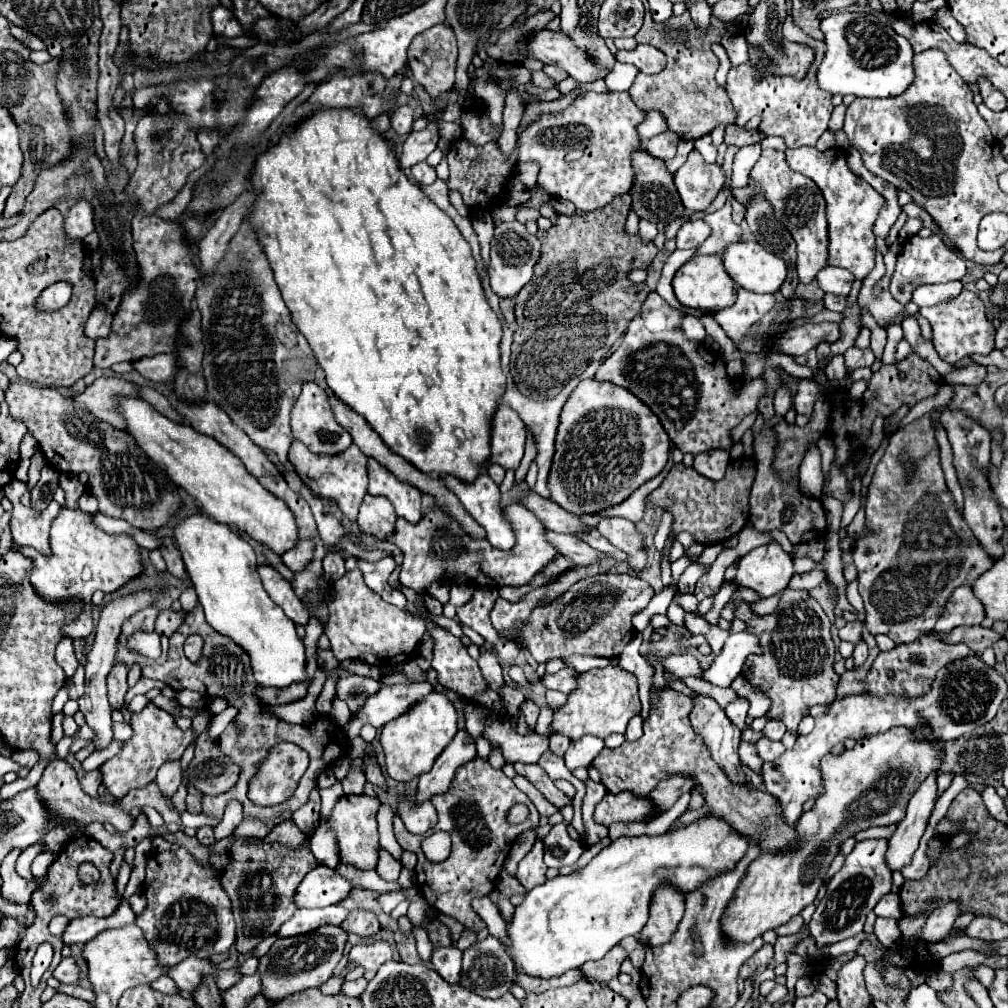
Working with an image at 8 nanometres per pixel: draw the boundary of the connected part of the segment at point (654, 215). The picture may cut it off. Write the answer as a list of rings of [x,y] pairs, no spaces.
[[[637,149],[631,153],[631,167],[635,171],[635,179],[631,185],[631,211],[645,221],[651,223],[671,223],[679,217],[683,217],[683,203],[679,199],[679,193],[673,185],[673,175],[667,171],[665,163],[653,155],[649,155],[645,149]]]

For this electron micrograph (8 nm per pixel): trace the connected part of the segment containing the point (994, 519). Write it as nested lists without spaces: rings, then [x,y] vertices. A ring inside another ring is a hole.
[[[945,409],[941,415],[943,427],[947,429],[949,441],[953,445],[953,455],[955,455],[955,469],[957,469],[957,477],[959,483],[963,487],[963,495],[965,495],[965,507],[963,507],[963,515],[967,519],[967,523],[971,523],[971,529],[975,531],[975,537],[979,539],[979,543],[983,543],[983,547],[987,547],[987,551],[991,551],[991,555],[995,555],[997,559],[1005,553],[999,551],[999,535],[1003,535],[1003,521],[991,491],[991,485],[987,483],[987,471],[991,471],[991,437],[989,433],[973,419],[969,419],[963,411],[949,411]]]

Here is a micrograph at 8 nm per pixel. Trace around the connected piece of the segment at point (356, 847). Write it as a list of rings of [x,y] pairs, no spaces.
[[[343,795],[335,803],[331,815],[327,817],[327,825],[335,833],[341,863],[349,863],[357,869],[375,869],[377,847],[379,847],[379,833],[377,833],[377,819],[375,819],[377,809],[379,809],[379,801],[367,795],[347,795],[347,797]]]

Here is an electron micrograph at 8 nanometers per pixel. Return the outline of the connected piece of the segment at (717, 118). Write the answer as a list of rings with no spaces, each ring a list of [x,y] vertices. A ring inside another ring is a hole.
[[[649,7],[645,9],[645,23],[635,35],[637,43],[649,43],[655,45],[659,51],[663,51],[667,57],[667,65],[657,75],[651,75],[647,79],[635,79],[635,83],[629,89],[629,95],[643,111],[651,109],[659,111],[665,117],[667,127],[685,141],[695,141],[707,135],[713,127],[735,121],[735,111],[731,107],[727,91],[719,87],[715,81],[719,59],[711,51],[711,43],[721,41],[723,35],[725,35],[725,25],[715,17],[711,19],[707,35],[699,37],[689,11],[685,11],[679,17],[673,15],[663,23],[655,23],[651,19]]]

